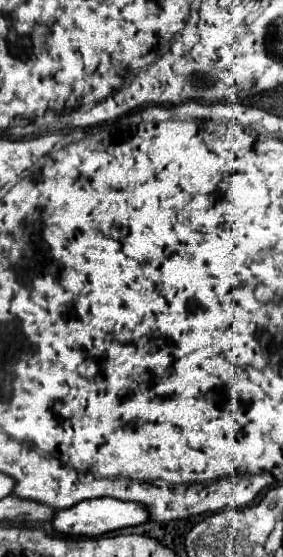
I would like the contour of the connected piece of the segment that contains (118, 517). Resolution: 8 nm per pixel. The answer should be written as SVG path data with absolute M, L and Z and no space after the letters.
M80 501L54 515L54 529L64 535L104 535L148 521L148 509L134 501Z

